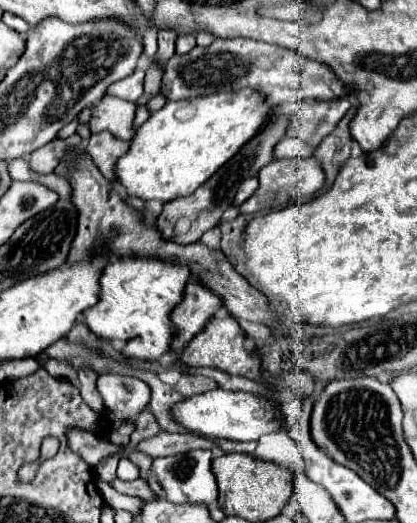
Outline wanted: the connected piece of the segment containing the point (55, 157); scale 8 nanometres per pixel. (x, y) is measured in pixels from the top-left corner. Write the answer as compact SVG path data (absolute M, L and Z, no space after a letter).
M74 133L71 138L65 140L59 140L55 138L46 144L45 146L38 148L31 154L31 160L29 160L29 168L35 172L35 174L51 174L53 170L61 162L61 158L65 156L65 150L69 150L69 146L79 146L81 137Z

